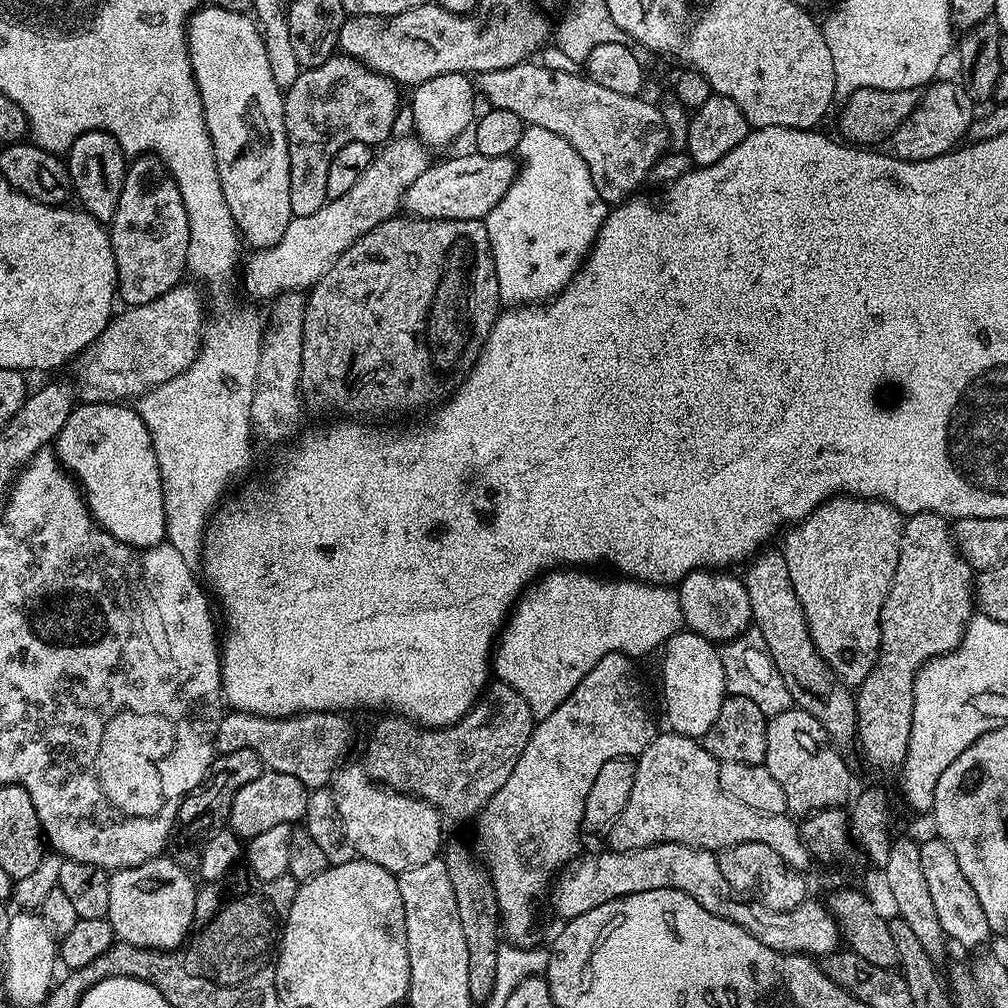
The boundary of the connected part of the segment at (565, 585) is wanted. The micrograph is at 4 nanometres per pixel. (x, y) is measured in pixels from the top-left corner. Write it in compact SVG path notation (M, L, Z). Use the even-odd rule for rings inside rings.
M552 570L541 575L516 601L499 633L494 648L495 679L518 690L537 721L554 714L606 654L621 652L623 656L639 658L655 648L663 649L667 640L684 628L680 593L675 587L627 578L599 580L588 572L591 571Z

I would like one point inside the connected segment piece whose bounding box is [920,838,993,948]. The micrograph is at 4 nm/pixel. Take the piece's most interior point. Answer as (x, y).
(963, 921)

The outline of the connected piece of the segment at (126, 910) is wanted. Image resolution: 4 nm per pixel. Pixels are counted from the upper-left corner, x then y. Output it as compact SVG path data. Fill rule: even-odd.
M156 856L150 862L142 862L142 866L117 868L109 875L110 910L106 919L110 922L113 937L117 941L130 946L152 948L155 952L171 952L179 949L189 939L196 919L198 884L195 879L192 881L187 870L182 865L175 864L170 856Z

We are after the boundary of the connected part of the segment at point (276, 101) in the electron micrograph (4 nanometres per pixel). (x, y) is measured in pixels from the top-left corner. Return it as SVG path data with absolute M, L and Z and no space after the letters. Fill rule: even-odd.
M201 6L188 17L188 57L192 74L198 86L208 133L214 146L222 194L226 198L226 206L230 206L230 214L236 223L236 230L240 233L243 243L247 247L249 244L249 249L259 250L274 246L278 242L278 238L282 238L282 234L286 234L286 226L290 226L293 217L290 210L290 154L288 153L286 126L284 125L284 92L274 82L274 74L270 71L270 61L266 59L266 46L260 33L260 26L248 12L222 10L215 6L209 6L209 8Z

